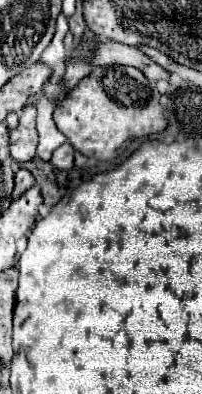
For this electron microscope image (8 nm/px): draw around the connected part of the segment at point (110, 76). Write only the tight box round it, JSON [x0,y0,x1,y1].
[53,66,167,160]

